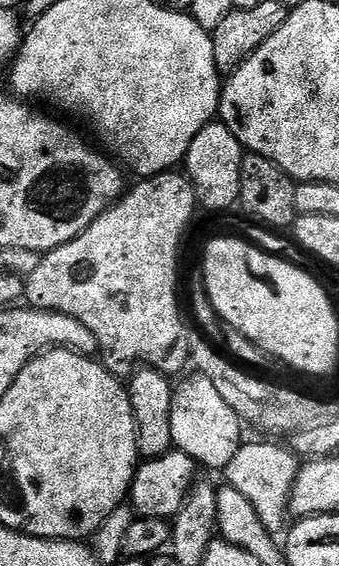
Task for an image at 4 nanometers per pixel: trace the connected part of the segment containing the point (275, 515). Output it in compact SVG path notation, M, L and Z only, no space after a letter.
M264 441L268 443L248 443L239 446L229 461L226 468L227 486L238 489L246 501L254 507L254 513L266 525L266 529L273 533L283 532L286 527L284 523L284 511L286 510L291 498L291 490L296 480L298 470L298 459L287 446L279 447L279 442Z

